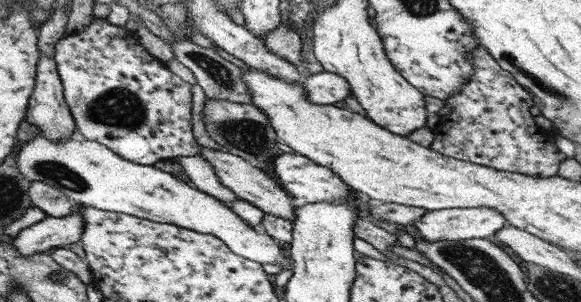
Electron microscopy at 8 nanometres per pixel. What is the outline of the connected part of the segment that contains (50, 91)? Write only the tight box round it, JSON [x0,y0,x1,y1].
[26,56,75,140]

